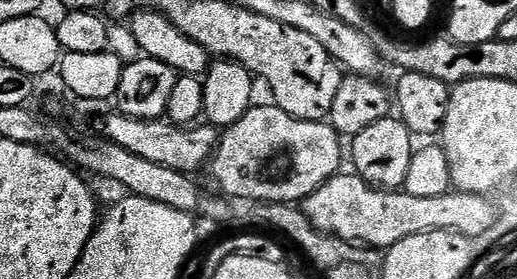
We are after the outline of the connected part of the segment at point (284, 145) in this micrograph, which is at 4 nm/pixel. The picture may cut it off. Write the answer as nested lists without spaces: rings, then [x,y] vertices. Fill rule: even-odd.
[[[253,104],[246,115],[238,119],[238,123],[227,126],[210,158],[212,181],[220,188],[217,190],[229,199],[278,205],[302,203],[310,194],[318,191],[322,183],[341,172],[342,137],[335,126],[327,120],[300,119],[281,109],[279,104],[271,104]],[[283,153],[288,156],[292,170],[285,177],[267,177],[264,172],[267,171],[268,164]]]

